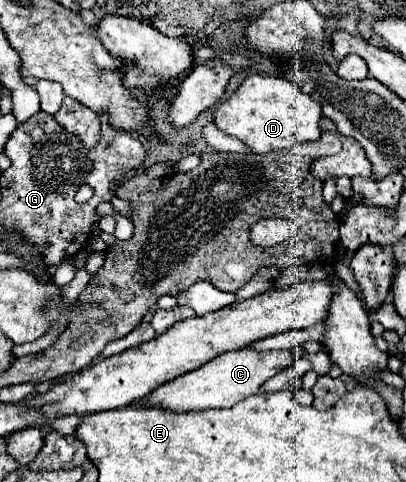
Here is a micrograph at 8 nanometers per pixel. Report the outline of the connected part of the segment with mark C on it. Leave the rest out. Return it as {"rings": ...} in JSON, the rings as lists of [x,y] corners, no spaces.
{"rings":[[[295,345],[291,349],[279,349],[279,351],[257,351],[253,347],[243,347],[231,353],[223,353],[209,363],[201,365],[197,371],[185,373],[177,377],[175,381],[169,381],[155,389],[149,397],[149,405],[173,409],[173,411],[193,411],[193,409],[223,409],[223,407],[233,407],[235,403],[243,401],[245,397],[259,393],[261,385],[271,379],[275,373],[285,371],[289,367],[289,357],[291,365],[303,355],[303,345]]]}

